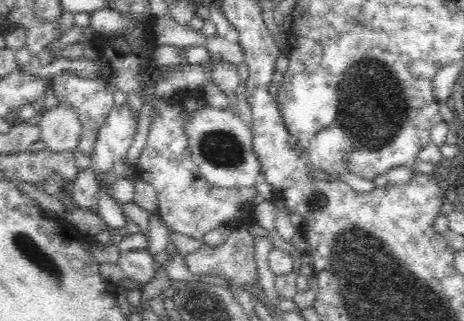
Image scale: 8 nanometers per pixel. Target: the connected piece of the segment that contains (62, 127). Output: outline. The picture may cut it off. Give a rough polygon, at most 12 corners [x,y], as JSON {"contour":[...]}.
{"contour":[[71,105],[40,107],[40,141],[75,151],[81,135]]}

